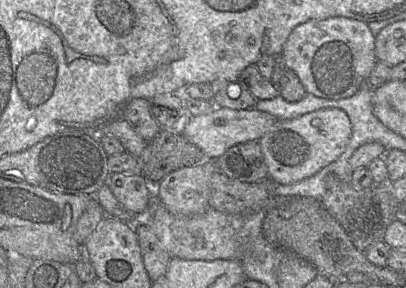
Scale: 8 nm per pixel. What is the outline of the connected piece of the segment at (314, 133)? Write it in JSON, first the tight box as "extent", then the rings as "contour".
{"extent":[258,108,352,185],"contour":[[[337,108],[280,120],[258,140],[267,165],[268,178],[275,184],[288,185],[315,175],[342,155],[351,135],[352,125],[348,115]]]}

